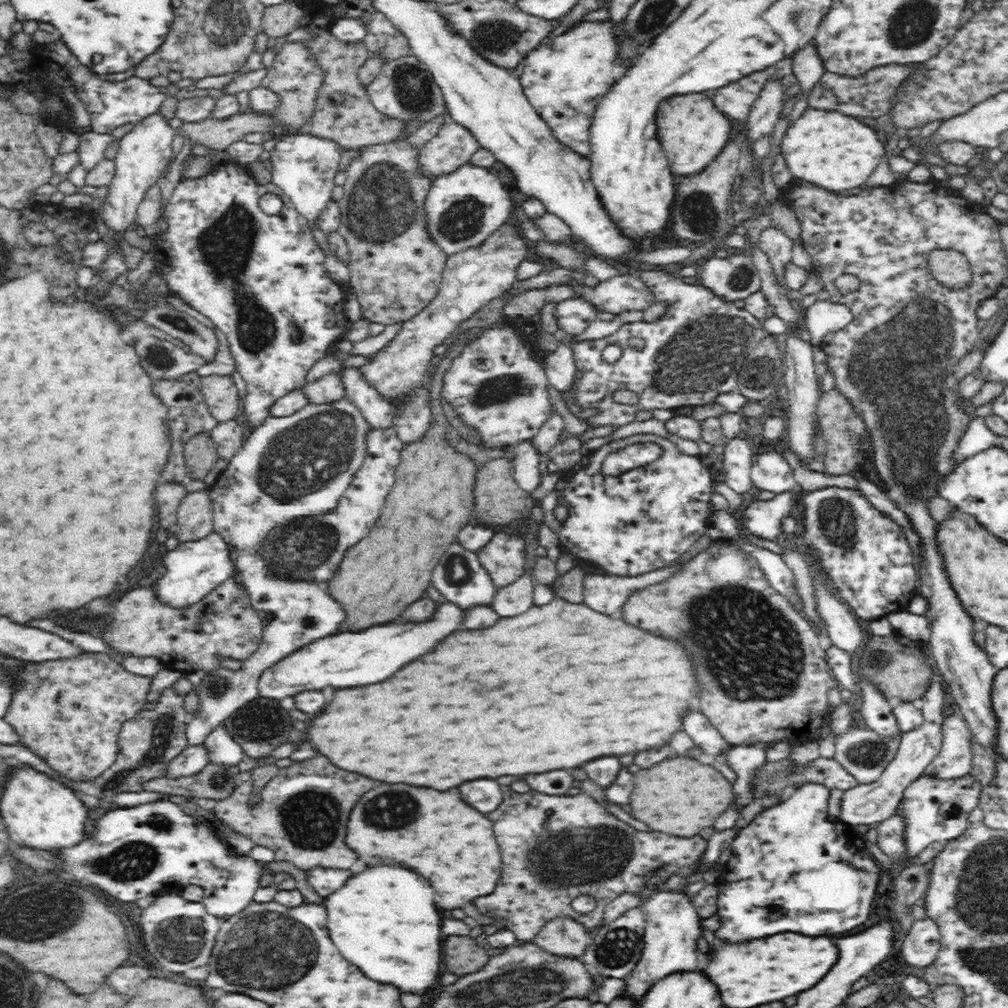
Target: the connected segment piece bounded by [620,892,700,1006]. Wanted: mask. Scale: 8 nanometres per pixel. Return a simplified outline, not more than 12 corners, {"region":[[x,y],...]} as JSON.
{"region":[[654,892],[642,955],[620,994],[638,1006],[670,974],[698,970],[700,916]]}

